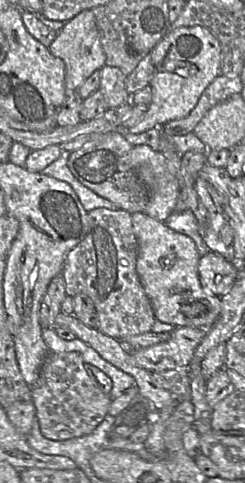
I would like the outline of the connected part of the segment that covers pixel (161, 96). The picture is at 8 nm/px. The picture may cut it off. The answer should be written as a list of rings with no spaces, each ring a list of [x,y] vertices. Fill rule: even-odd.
[[[184,26],[171,30],[150,52],[153,74],[150,81],[152,99],[143,117],[133,126],[125,128],[131,133],[142,133],[154,127],[162,127],[170,120],[186,117],[196,106],[207,86],[221,73],[220,44],[212,32],[204,26]]]

